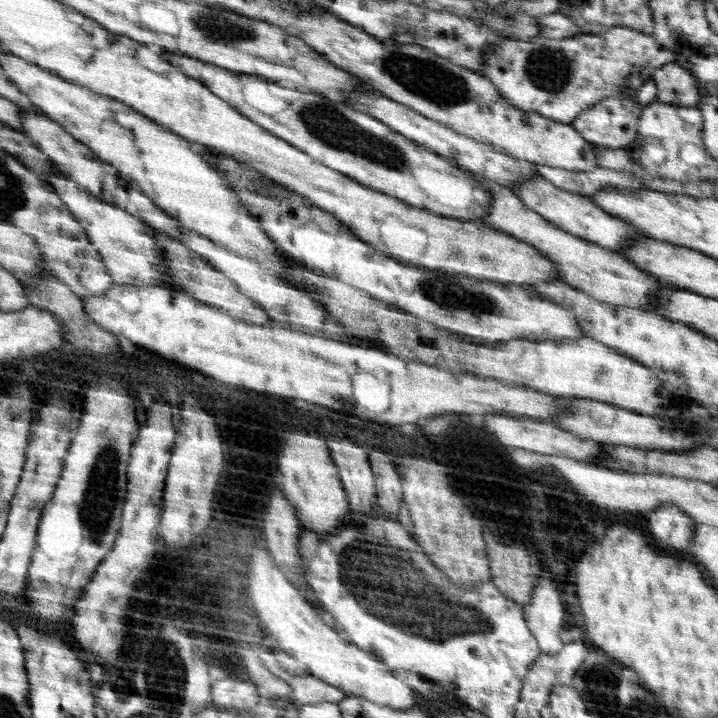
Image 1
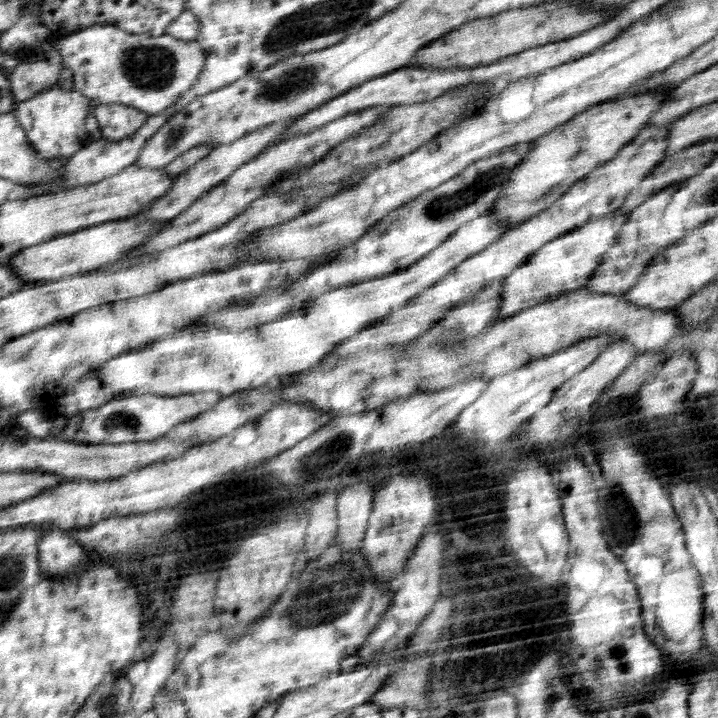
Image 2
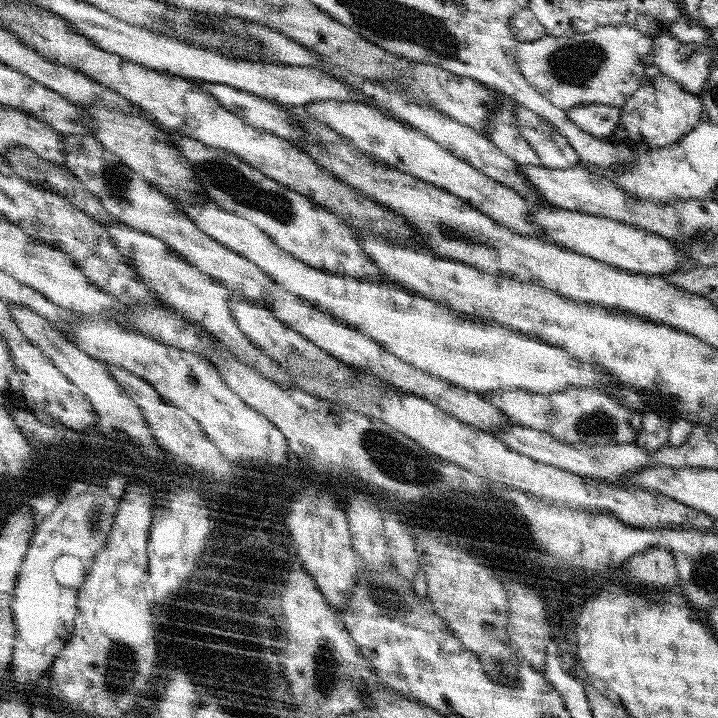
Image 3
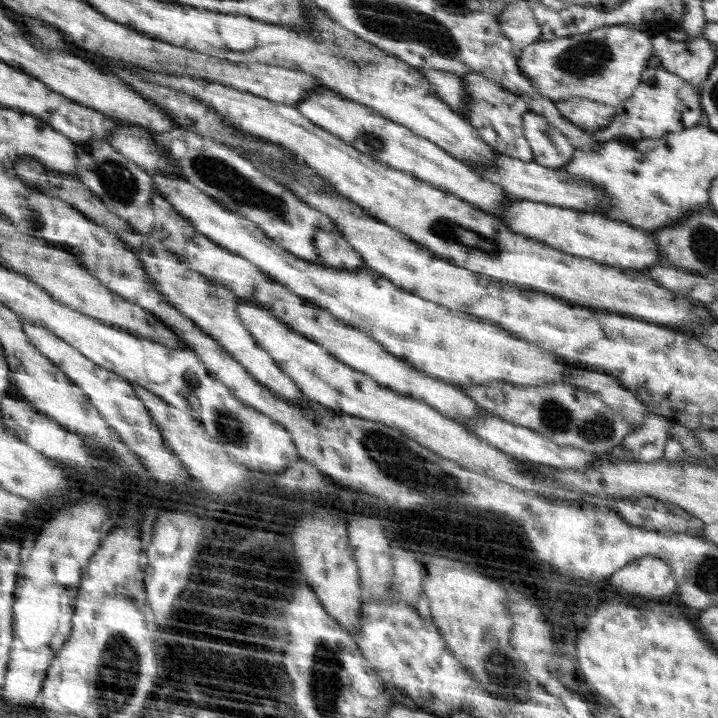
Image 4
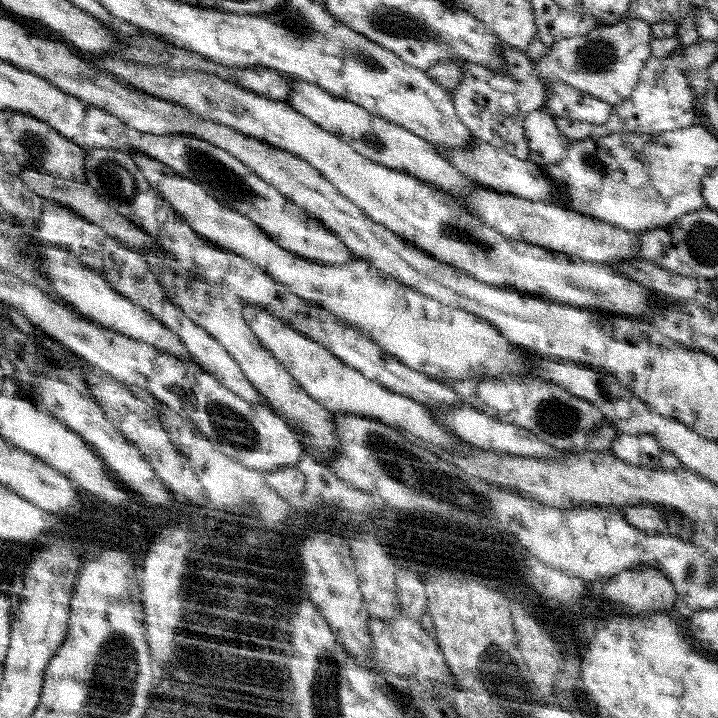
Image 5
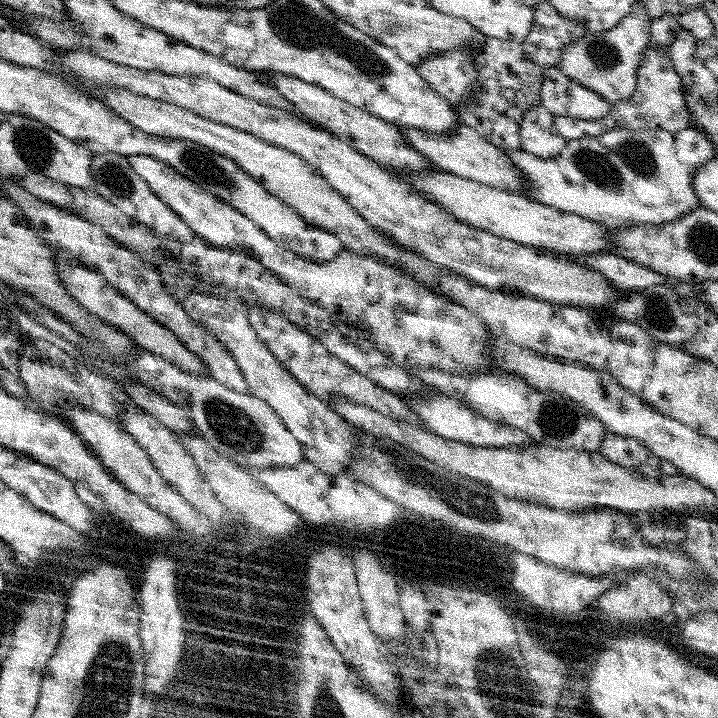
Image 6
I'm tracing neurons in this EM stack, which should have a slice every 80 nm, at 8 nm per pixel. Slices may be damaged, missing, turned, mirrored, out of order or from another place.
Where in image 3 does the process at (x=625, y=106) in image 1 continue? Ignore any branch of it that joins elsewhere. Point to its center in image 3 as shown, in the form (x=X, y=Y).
(x=600, y=121)

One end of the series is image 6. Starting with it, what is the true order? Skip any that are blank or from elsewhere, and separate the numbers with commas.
6, 5, 4, 3, 2, 1

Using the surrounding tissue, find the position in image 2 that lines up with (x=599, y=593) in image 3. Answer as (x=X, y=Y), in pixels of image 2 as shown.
(x=118, y=593)

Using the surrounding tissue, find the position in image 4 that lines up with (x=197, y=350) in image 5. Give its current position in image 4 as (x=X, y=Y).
(x=197, y=350)

